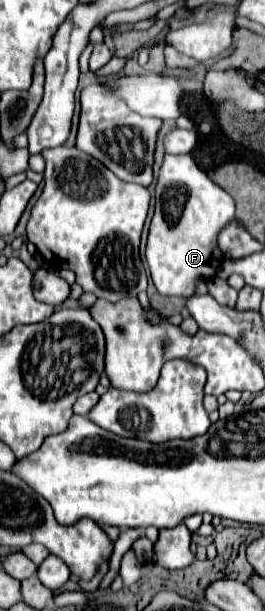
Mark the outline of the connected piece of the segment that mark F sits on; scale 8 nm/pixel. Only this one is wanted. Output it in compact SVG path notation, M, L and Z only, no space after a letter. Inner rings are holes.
M165 155L155 185L155 215L149 227L147 239L147 263L153 283L161 295L191 297L195 293L197 279L209 279L217 273L223 253L217 247L217 233L235 217L233 197L215 185L193 161L191 155Z

